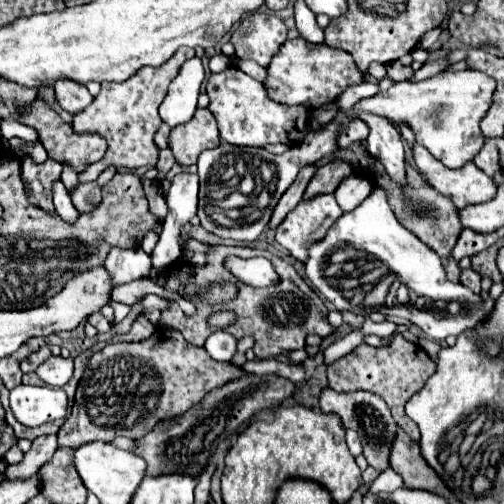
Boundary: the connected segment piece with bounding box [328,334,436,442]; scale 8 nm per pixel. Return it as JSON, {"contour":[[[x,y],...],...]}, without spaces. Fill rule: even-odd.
{"contour":[[[398,334],[390,346],[374,348],[368,344],[360,344],[350,354],[332,362],[328,368],[328,380],[330,380],[328,384],[336,392],[368,390],[368,392],[378,394],[388,404],[392,418],[398,422],[398,426],[404,428],[404,432],[414,442],[418,442],[420,440],[418,426],[414,420],[410,420],[406,416],[404,404],[410,400],[410,396],[414,392],[418,392],[422,388],[422,384],[428,380],[430,374],[434,374],[434,370],[436,370],[436,362],[426,354],[426,350],[422,350],[418,344],[408,342],[402,334]]]}

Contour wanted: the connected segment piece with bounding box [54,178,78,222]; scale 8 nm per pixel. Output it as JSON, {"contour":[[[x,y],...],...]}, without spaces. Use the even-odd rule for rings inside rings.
{"contour":[[[54,180],[54,206],[58,210],[58,214],[70,222],[74,222],[74,218],[78,216],[78,210],[74,208],[70,196],[68,196],[68,190],[66,186],[62,184],[62,180]]]}

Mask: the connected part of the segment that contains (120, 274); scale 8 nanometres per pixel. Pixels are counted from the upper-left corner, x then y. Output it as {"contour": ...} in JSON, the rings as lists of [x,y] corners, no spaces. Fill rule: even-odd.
{"contour":[[[112,248],[104,262],[104,268],[110,274],[110,282],[114,286],[122,286],[126,282],[150,276],[152,262],[142,248],[132,248],[132,250]]]}

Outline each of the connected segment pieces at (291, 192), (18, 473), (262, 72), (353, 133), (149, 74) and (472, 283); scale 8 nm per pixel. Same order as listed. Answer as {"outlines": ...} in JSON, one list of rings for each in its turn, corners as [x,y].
{"outlines":[[[[308,164],[308,166],[304,166],[304,168],[300,168],[300,172],[298,172],[298,176],[296,176],[296,180],[294,180],[294,184],[282,194],[282,198],[280,198],[280,202],[276,204],[276,208],[274,208],[274,214],[272,214],[272,218],[270,218],[270,228],[276,228],[278,226],[278,222],[282,222],[282,218],[286,216],[286,212],[290,210],[290,208],[294,208],[300,200],[302,200],[302,196],[304,196],[304,190],[306,190],[306,186],[308,186],[308,182],[310,182],[310,178],[314,176],[314,172],[316,172],[316,166],[314,164]]],[[[40,436],[32,442],[32,448],[24,454],[24,460],[20,464],[10,464],[6,466],[6,470],[2,472],[2,482],[8,480],[28,480],[32,478],[38,468],[42,464],[46,464],[46,460],[50,460],[50,456],[56,452],[58,444],[56,444],[56,436]]],[[[238,59],[236,61],[236,67],[240,68],[243,72],[248,74],[249,76],[252,76],[256,80],[264,83],[267,77],[267,70],[265,68],[262,68],[259,64],[252,60],[240,60]]],[[[362,120],[352,122],[350,126],[344,126],[344,132],[340,132],[340,148],[348,148],[352,142],[364,140],[368,136],[368,124],[364,124]]],[[[180,48],[168,62],[158,68],[146,66],[138,70],[126,82],[102,84],[100,94],[94,98],[94,104],[74,116],[74,132],[76,134],[98,134],[108,142],[108,150],[102,160],[90,164],[84,172],[78,174],[80,182],[92,182],[106,166],[124,166],[124,168],[138,168],[138,166],[156,166],[158,162],[158,148],[154,144],[154,134],[160,128],[162,120],[158,116],[158,106],[162,104],[168,84],[174,80],[178,70],[186,60],[194,58],[194,48]]],[[[468,268],[468,270],[462,270],[460,282],[462,282],[466,288],[470,288],[472,292],[480,294],[480,274],[478,274],[478,272],[474,272],[472,268]]]]}

